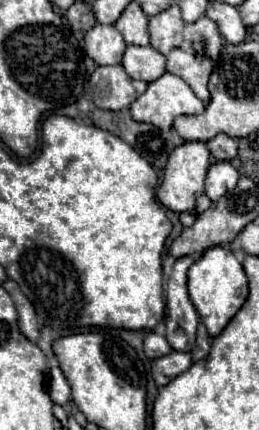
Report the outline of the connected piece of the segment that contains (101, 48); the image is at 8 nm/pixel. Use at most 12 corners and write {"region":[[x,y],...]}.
{"region":[[113,24],[85,32],[85,52],[95,64],[119,64],[125,38]]}

